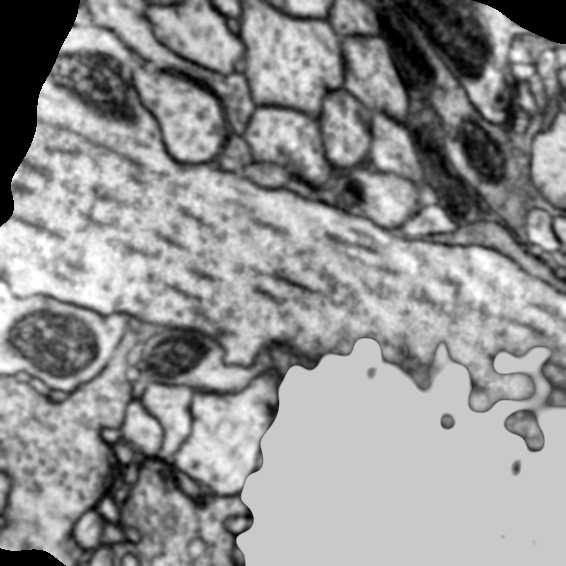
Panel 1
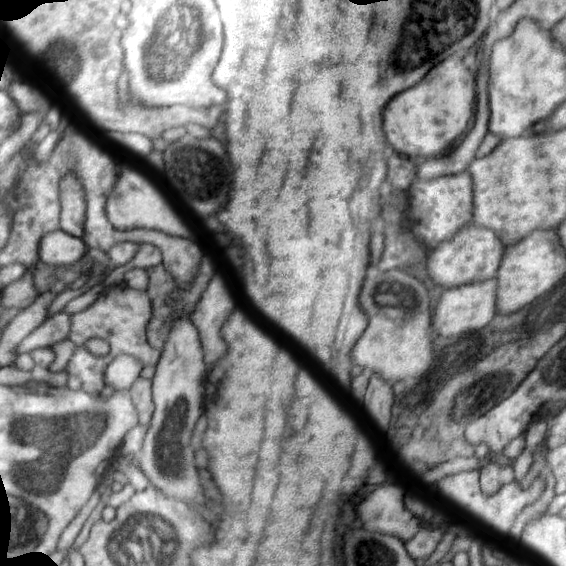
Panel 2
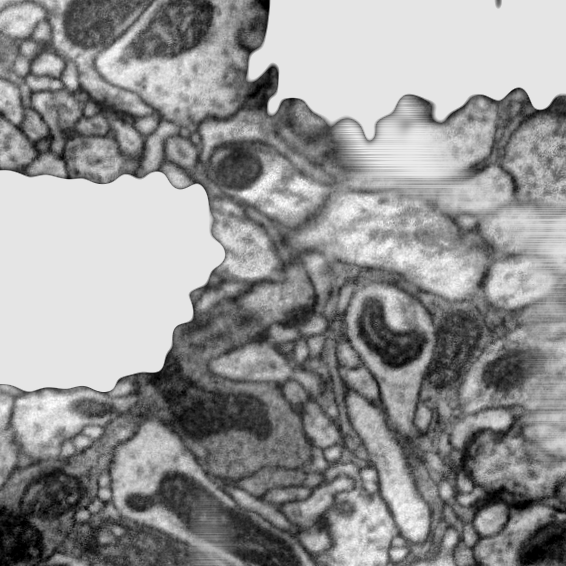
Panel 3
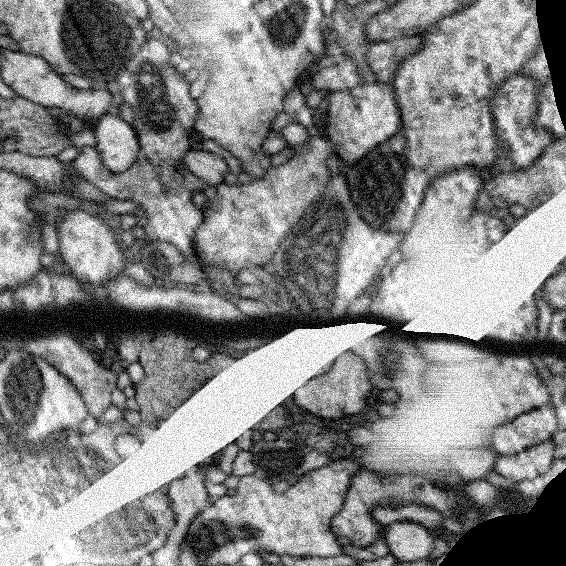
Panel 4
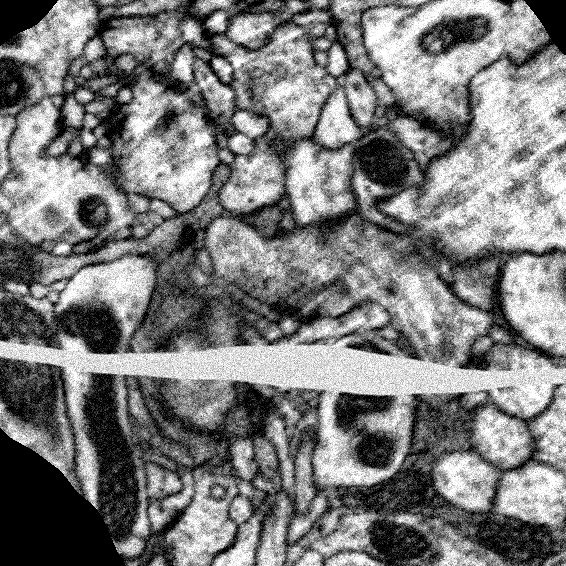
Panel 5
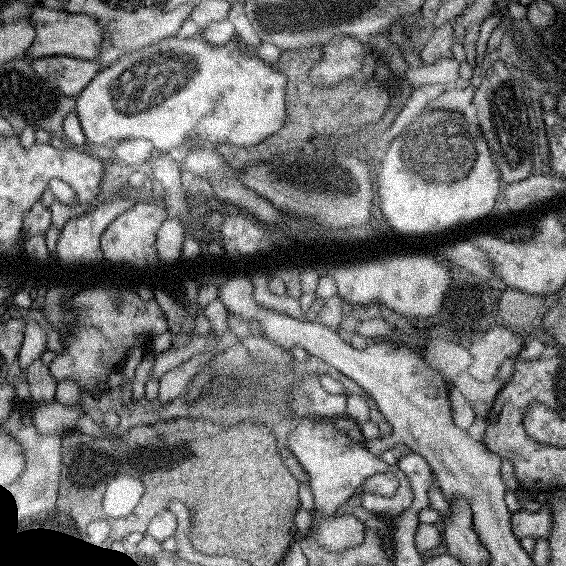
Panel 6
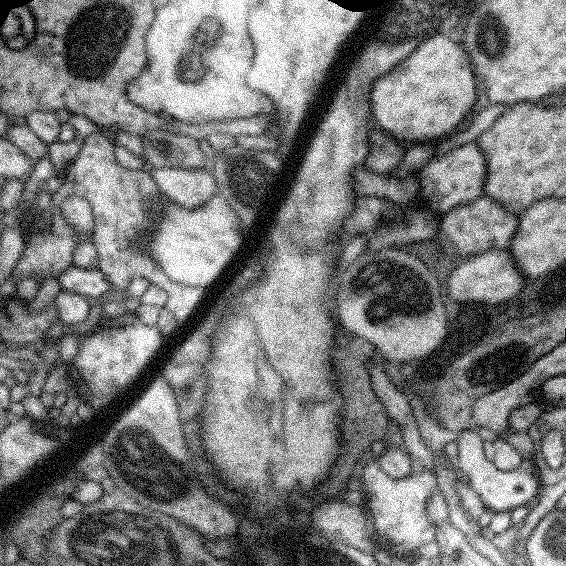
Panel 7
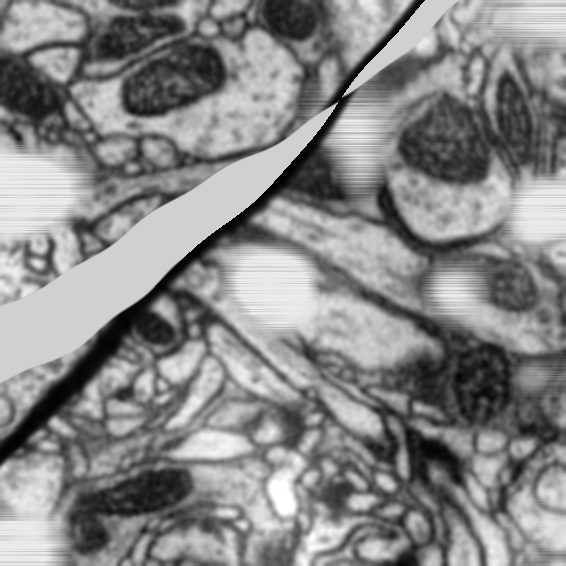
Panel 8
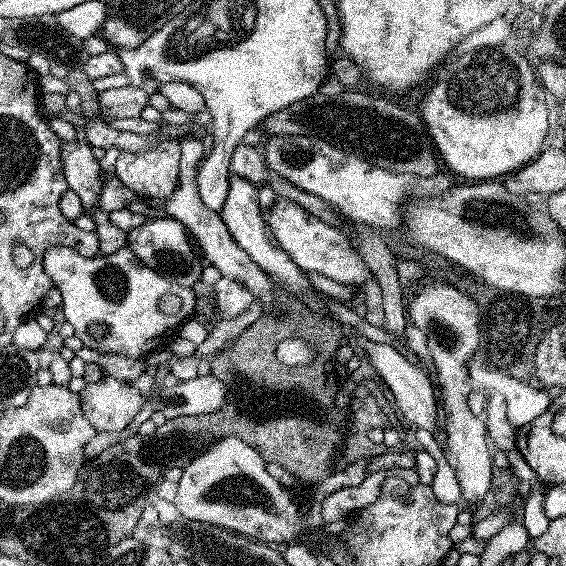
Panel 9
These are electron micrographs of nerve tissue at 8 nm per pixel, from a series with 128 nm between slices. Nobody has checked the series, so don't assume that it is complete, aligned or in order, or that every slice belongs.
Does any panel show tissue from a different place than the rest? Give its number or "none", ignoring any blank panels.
4

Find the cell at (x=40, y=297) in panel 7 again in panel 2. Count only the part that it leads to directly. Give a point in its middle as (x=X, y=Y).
(x=20, y=293)

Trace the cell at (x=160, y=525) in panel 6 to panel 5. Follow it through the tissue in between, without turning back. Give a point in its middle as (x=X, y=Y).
(x=99, y=312)

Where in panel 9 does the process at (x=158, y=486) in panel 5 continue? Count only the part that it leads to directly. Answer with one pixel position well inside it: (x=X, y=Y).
(x=352, y=499)

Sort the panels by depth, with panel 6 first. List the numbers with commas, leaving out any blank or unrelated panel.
6, 8, 9, 3, 5, 7, 2, 1

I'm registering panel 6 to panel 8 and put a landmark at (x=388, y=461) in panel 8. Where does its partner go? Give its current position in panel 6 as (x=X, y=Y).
(x=381, y=399)

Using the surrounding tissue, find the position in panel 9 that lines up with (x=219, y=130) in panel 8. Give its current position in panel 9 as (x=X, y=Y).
(x=248, y=82)

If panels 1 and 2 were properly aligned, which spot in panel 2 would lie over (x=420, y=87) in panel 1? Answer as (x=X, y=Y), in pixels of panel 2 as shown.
(x=512, y=329)

